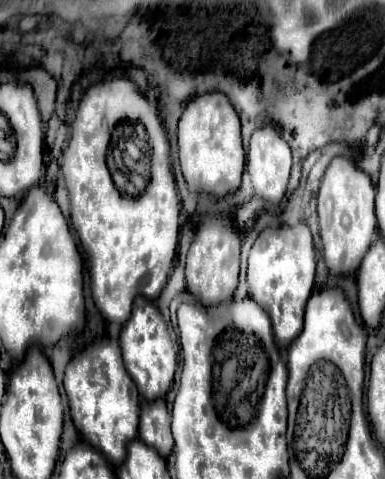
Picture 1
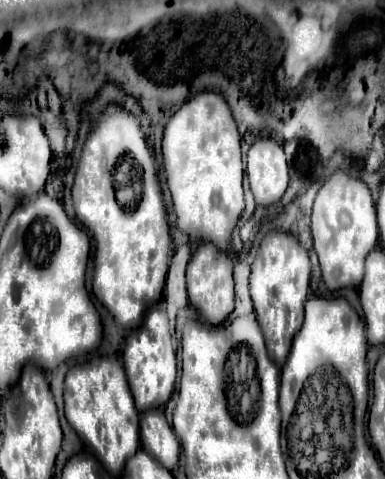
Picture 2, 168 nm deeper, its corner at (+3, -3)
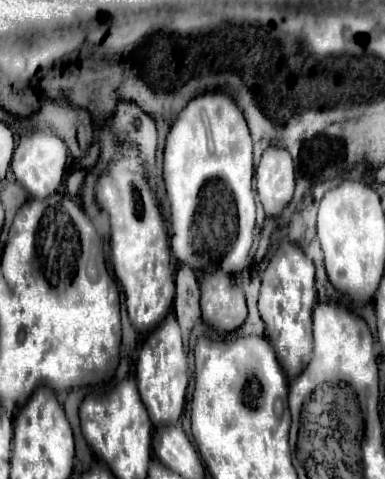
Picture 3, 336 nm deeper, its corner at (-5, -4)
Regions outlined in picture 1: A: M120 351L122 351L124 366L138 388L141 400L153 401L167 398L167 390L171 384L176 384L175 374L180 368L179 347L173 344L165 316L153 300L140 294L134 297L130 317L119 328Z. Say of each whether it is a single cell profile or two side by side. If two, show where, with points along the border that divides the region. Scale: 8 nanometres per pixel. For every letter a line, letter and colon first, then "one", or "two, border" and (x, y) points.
A: one

